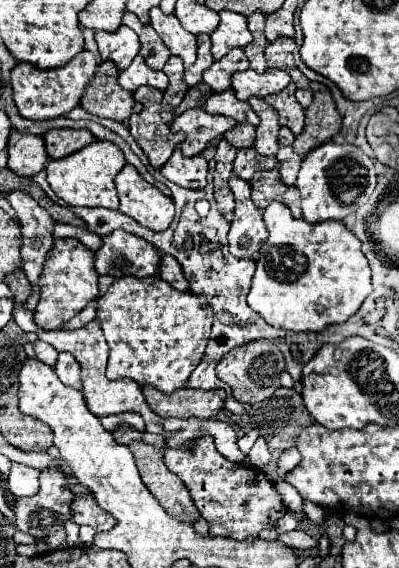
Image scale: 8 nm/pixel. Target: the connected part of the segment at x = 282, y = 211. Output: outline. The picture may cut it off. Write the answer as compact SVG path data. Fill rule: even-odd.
M270 202L268 204L268 208L264 210L264 222L266 222L266 228L268 228L270 236L268 236L266 244L262 246L260 256L256 260L256 274L252 278L252 288L250 288L250 294L248 294L248 304L250 304L250 308L254 312L258 312L274 328L284 328L284 330L294 330L294 332L302 332L302 330L320 332L320 330L324 330L330 324L342 324L342 322L346 322L352 314L358 312L358 308L364 302L364 298L372 292L372 284L370 284L370 264L368 264L366 256L360 250L360 240L342 222L318 222L318 224L310 224L306 220L296 220L296 218L292 218L290 210L284 204L280 204L280 202Z

